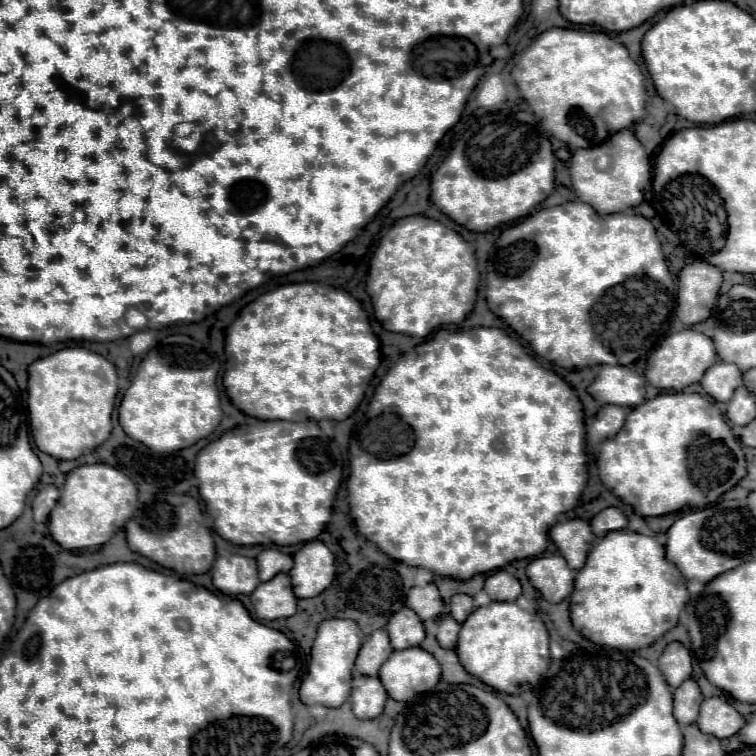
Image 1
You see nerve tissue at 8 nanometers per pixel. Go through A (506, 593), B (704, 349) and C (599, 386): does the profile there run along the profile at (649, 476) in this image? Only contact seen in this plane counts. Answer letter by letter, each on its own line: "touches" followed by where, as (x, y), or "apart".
A: apart
B: touches (674, 390)
C: touches (637, 405)

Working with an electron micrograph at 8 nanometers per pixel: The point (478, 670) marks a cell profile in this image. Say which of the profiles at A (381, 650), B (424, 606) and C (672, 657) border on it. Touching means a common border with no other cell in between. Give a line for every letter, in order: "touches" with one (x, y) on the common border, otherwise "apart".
A: apart
B: apart
C: apart

